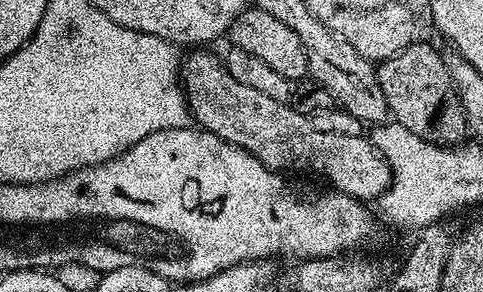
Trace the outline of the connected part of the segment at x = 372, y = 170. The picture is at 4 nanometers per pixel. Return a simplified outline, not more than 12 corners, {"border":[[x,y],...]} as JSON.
{"border":[[219,54],[182,63],[203,130],[274,172],[313,171],[379,200],[392,167],[371,138],[322,133],[238,85]]}

